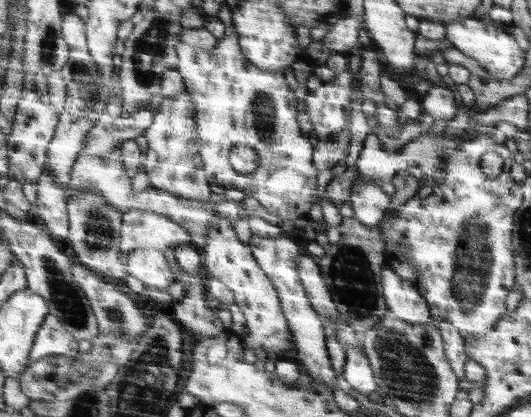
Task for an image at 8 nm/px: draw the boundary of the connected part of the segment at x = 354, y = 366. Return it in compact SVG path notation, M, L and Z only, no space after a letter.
M346 347L343 378L361 394L369 396L376 389L373 369L366 354L357 347Z

